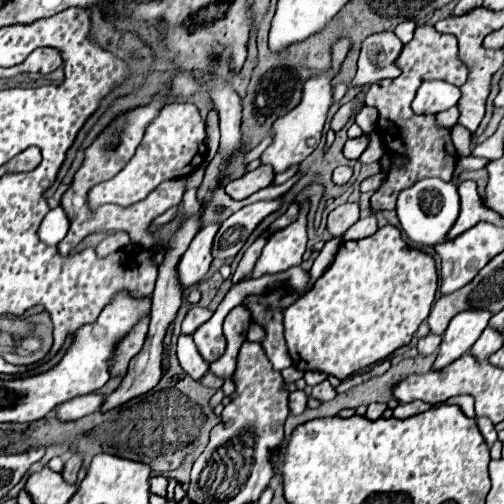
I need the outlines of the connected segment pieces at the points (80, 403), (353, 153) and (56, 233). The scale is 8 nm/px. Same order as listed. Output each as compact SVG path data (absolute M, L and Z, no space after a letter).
M98 393L76 397L76 399L66 401L64 405L60 405L56 409L56 417L60 421L78 421L78 419L82 419L82 417L98 411L102 407L102 401L104 401L104 397L98 395Z
M362 135L362 137L356 137L356 139L348 139L346 145L344 145L344 157L346 159L358 159L364 149L368 147L370 143L370 137L368 135Z
M56 207L56 209L52 209L52 211L44 217L38 235L40 235L40 239L42 239L44 243L48 243L48 245L58 245L68 233L68 229L70 229L70 221L68 221L66 213L64 213L60 207Z

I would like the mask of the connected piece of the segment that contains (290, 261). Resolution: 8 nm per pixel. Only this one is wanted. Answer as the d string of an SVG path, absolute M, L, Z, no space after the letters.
M302 207L298 221L294 221L286 229L270 235L260 259L256 261L252 277L282 273L282 271L288 271L290 267L300 265L302 255L306 251L306 241L308 241L308 237L306 237L306 207Z

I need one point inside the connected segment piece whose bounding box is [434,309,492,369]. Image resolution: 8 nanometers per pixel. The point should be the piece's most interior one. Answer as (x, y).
(465, 328)

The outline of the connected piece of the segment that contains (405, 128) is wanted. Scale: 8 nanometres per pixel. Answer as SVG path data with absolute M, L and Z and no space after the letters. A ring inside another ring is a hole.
M416 25L414 39L404 45L398 61L402 75L396 79L382 81L380 85L372 85L366 93L366 105L378 109L378 121L376 121L376 133L380 133L380 139L384 141L388 153L406 157L406 165L392 165L392 169L386 173L386 179L378 191L374 191L370 209L372 215L384 209L396 207L396 193L406 189L408 185L414 185L416 181L424 177L440 177L444 181L452 179L452 171L456 165L456 149L450 139L450 129L440 127L436 123L436 115L416 115L410 111L410 103L414 99L422 81L437 79L446 81L457 87L461 87L467 80L468 69L458 58L458 42L451 34L438 33L432 25ZM386 121L392 121L394 133L388 141L388 125Z

